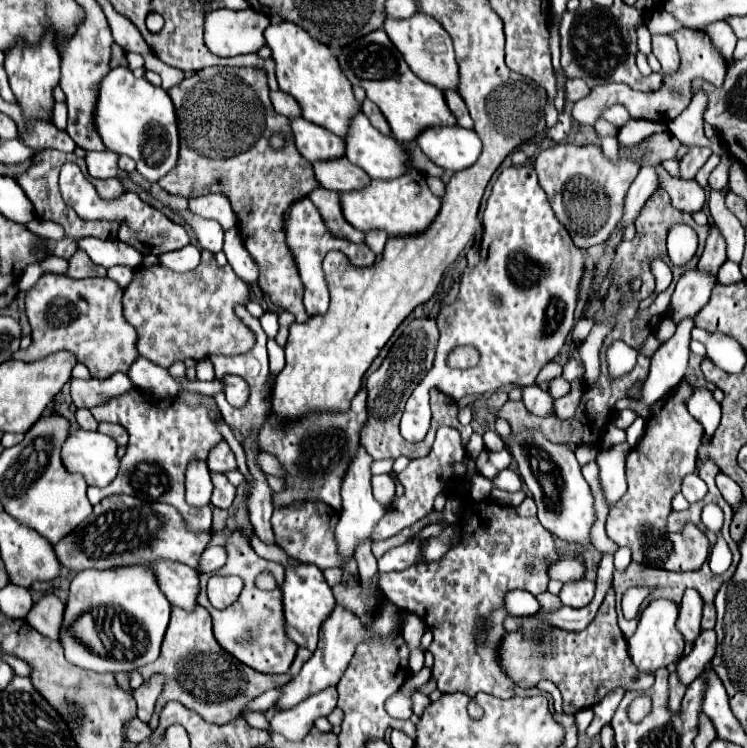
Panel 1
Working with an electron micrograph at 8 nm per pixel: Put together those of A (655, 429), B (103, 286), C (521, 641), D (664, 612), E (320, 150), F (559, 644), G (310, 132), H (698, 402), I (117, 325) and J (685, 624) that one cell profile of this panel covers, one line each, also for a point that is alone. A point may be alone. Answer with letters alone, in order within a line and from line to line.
A
B I
C F
D
E G
H
J

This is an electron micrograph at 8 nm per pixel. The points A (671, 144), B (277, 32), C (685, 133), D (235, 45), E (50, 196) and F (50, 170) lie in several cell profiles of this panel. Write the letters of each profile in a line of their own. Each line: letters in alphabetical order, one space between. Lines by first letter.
A
B
C
D
E F

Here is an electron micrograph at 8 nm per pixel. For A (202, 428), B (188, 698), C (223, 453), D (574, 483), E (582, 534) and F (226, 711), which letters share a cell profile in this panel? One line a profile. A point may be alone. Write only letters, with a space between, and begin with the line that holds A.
A
B F
C
D E

